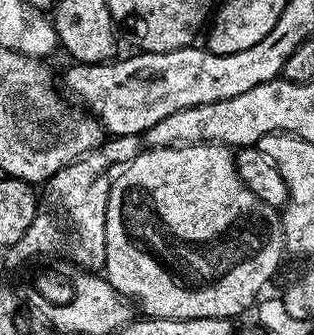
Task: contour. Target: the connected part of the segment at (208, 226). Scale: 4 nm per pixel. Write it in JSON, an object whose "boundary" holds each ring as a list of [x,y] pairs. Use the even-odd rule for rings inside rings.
{"boundary":[[[229,146],[145,148],[110,187],[110,199],[106,203],[106,259],[102,273],[129,302],[135,303],[138,309],[140,304],[145,318],[236,319],[239,313],[251,310],[257,304],[264,293],[264,284],[275,275],[283,257],[286,257],[284,232],[280,230],[277,210],[262,203],[254,191],[244,186],[236,174],[236,159]]]}

